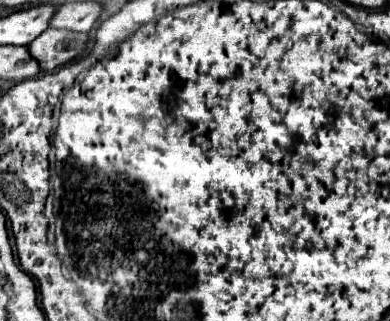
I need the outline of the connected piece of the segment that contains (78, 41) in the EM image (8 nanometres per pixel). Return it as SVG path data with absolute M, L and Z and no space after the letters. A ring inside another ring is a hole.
M48 28L28 46L30 54L40 62L42 72L48 72L82 56L88 48L88 34Z

